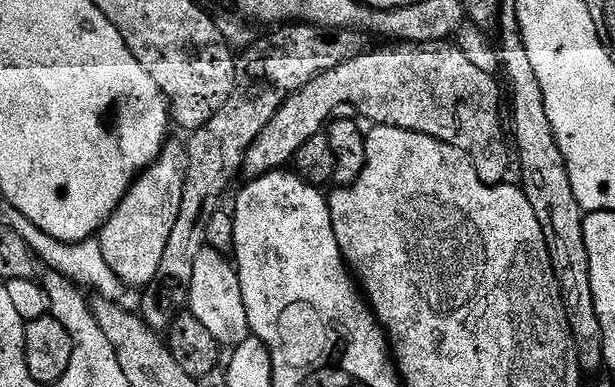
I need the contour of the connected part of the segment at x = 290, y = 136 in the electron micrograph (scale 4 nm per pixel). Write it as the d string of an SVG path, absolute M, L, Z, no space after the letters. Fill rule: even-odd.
M453 41L445 42L399 42L386 44L383 50L367 49L365 54L356 56L340 68L332 68L320 76L316 76L300 92L292 94L282 105L280 112L272 116L268 128L256 136L252 148L242 160L242 174L253 180L271 174L273 170L289 167L294 156L304 148L304 143L312 140L312 136L323 133L324 127L335 117L341 106L355 106L359 114L368 116L376 126L404 128L412 132L420 132L424 136L432 136L444 144L452 144L452 148L460 148L474 162L476 172L484 184L496 186L507 181L506 173L512 166L512 146L508 141L508 130L502 127L502 110L504 114L504 90L498 87L498 78L493 74L476 68L464 56L464 52Z

